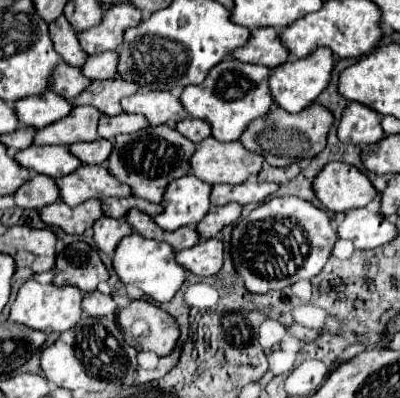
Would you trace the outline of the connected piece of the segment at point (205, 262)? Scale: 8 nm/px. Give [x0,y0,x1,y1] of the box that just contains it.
[176,237,224,277]

